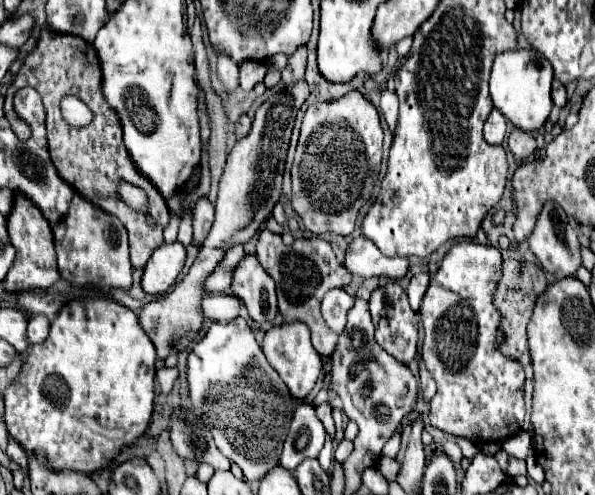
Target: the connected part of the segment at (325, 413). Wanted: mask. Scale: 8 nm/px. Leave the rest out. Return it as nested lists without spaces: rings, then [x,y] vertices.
[[[322,404],[322,406],[318,406],[316,408],[316,414],[318,414],[318,418],[322,420],[322,424],[324,424],[324,428],[326,428],[326,432],[334,432],[334,418],[332,418],[332,406],[330,404]]]

